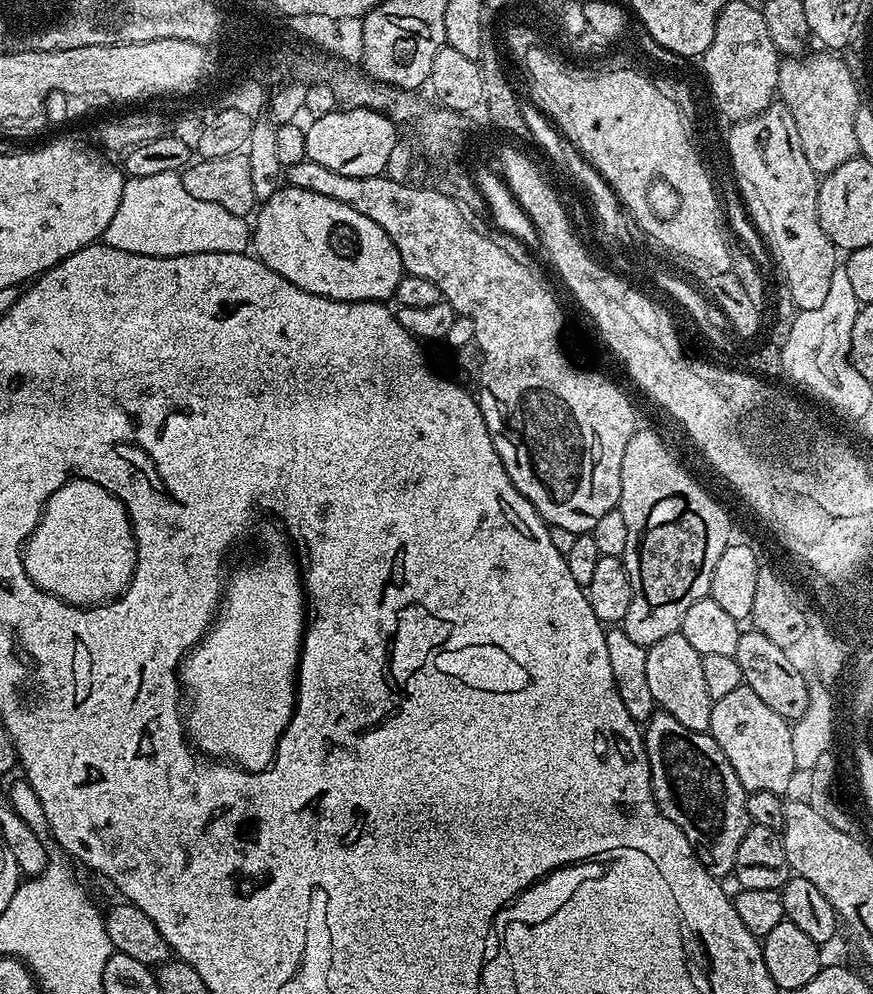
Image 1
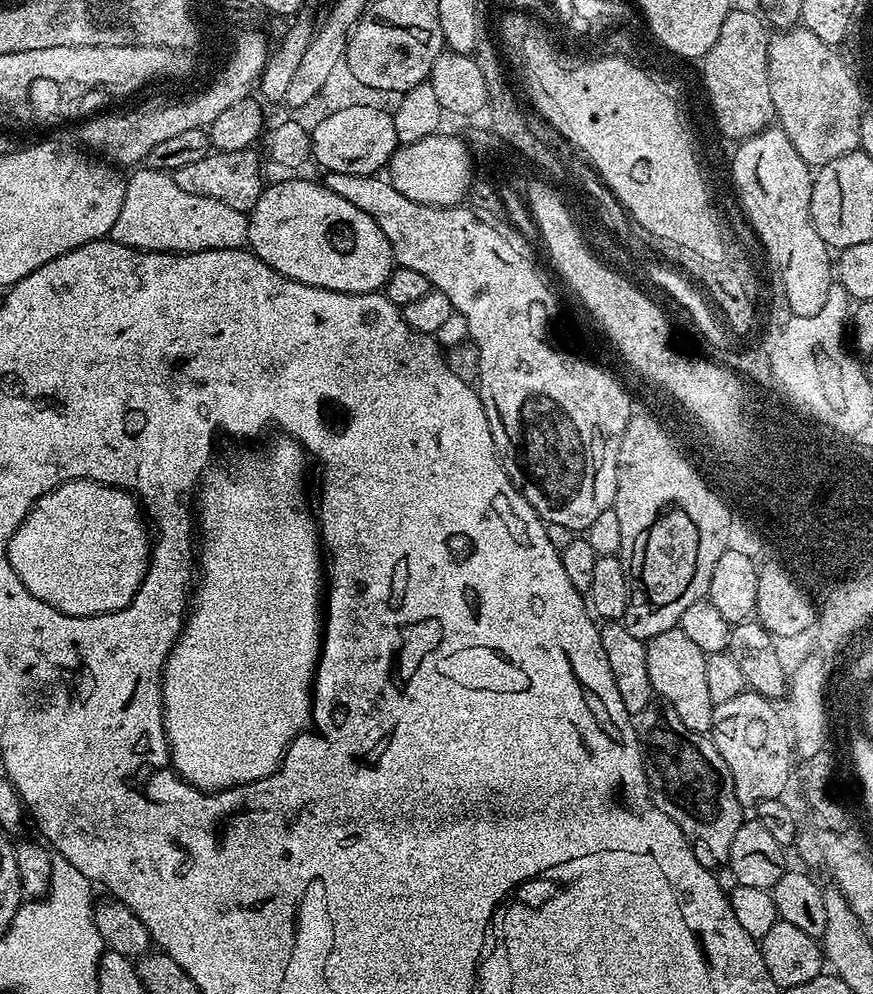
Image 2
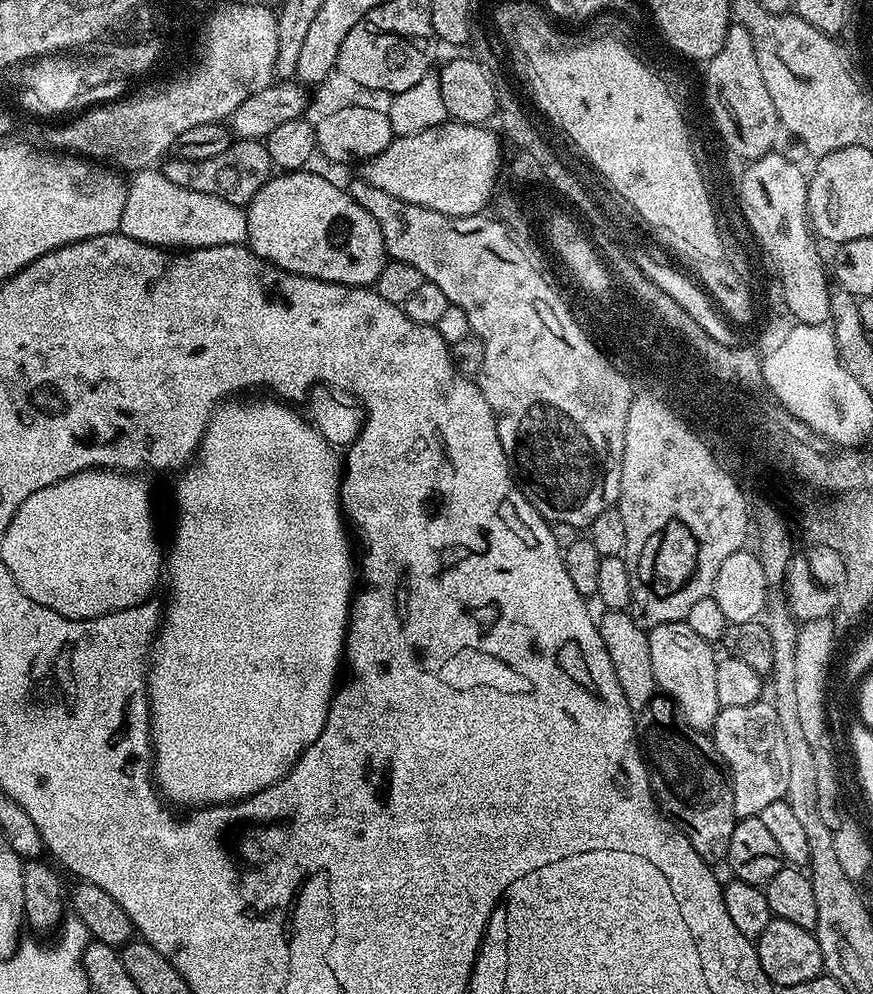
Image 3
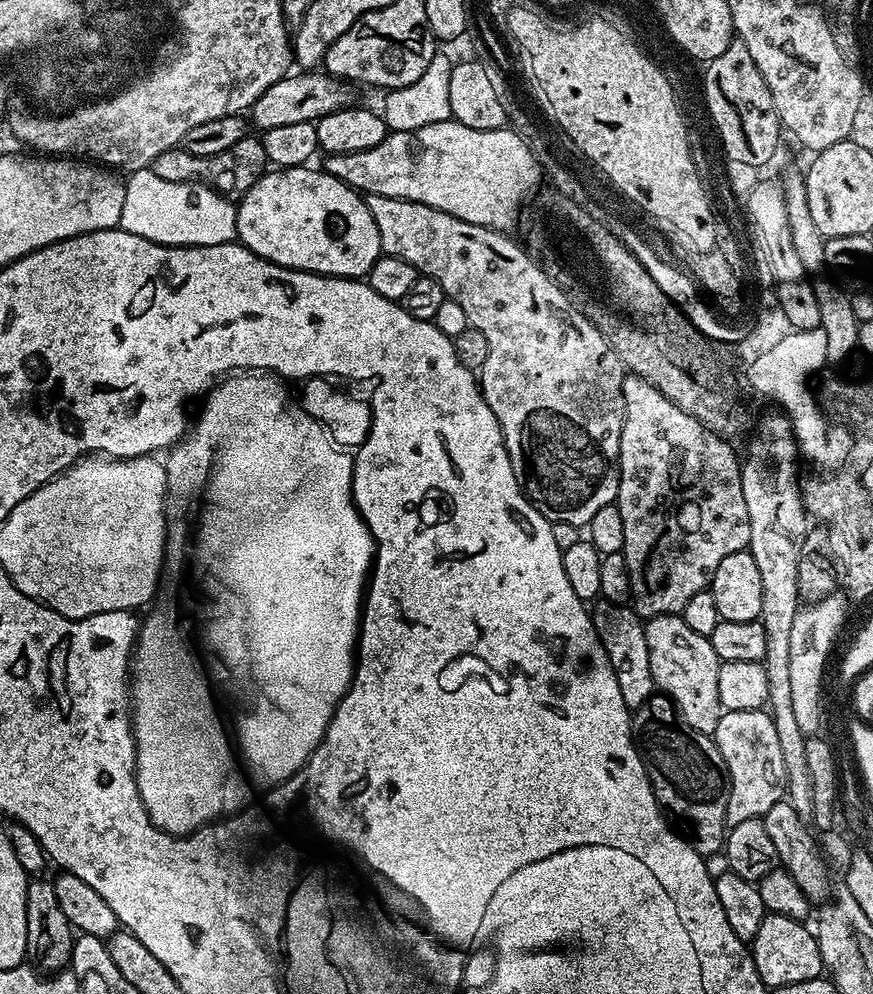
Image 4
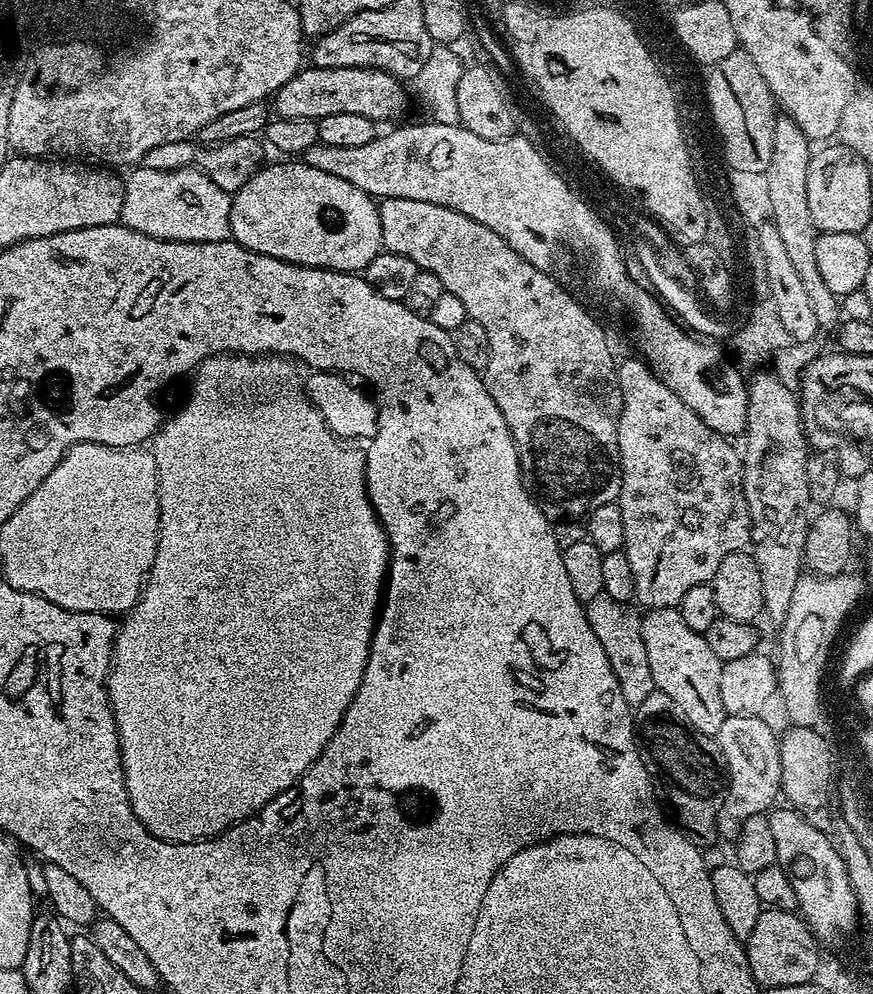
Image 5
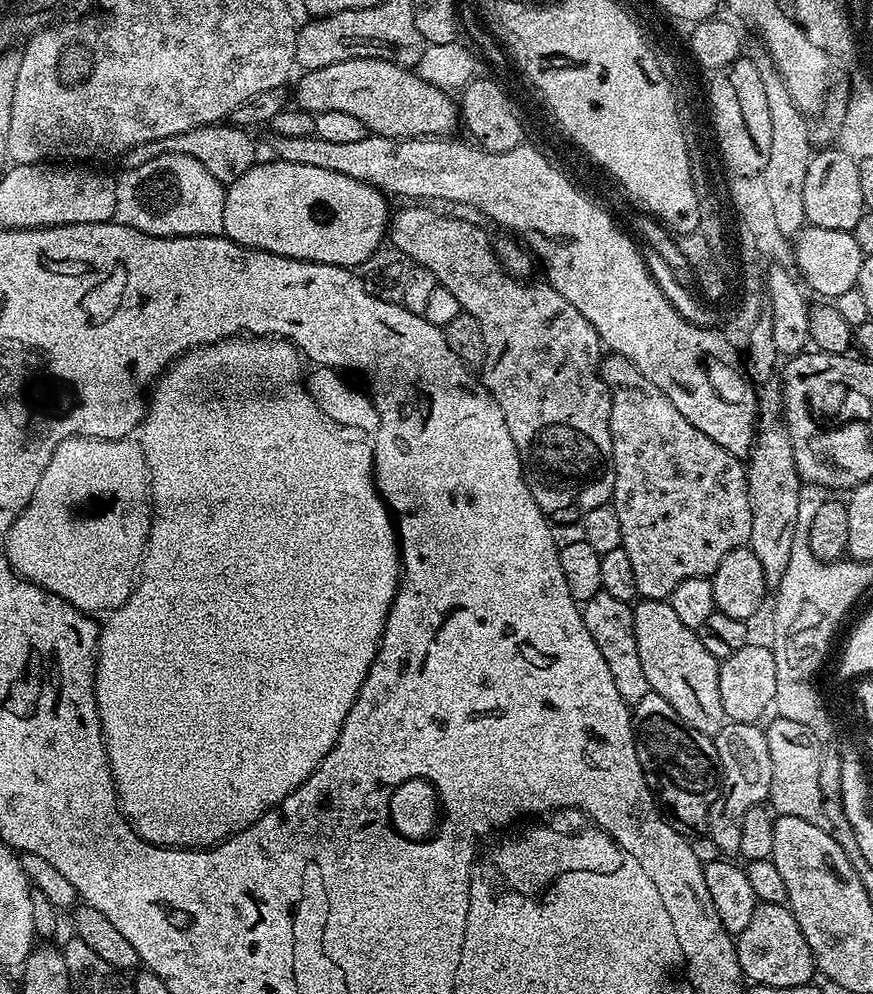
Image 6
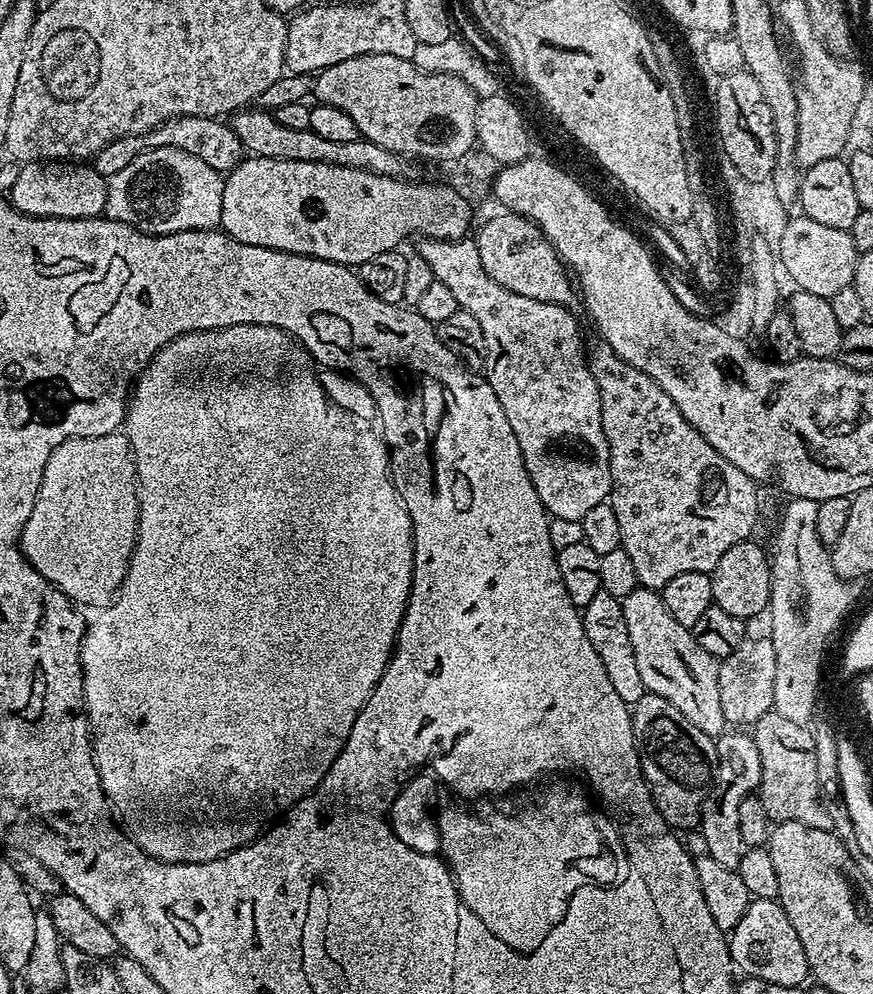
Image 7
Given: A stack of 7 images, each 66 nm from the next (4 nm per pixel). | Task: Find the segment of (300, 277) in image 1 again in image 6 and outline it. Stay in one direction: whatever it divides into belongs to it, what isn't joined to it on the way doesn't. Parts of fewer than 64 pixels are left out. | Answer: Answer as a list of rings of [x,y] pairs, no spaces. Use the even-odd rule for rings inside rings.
[[[279,158],[273,159],[273,164],[263,164],[257,162],[252,165],[242,178],[238,178],[234,183],[227,185],[224,194],[224,231],[223,235],[227,236],[235,244],[245,244],[248,248],[257,248],[263,252],[272,252],[276,257],[289,256],[295,260],[313,260],[319,264],[336,264],[339,268],[352,268],[358,266],[370,254],[374,254],[376,249],[381,247],[383,238],[390,228],[390,211],[388,212],[389,201],[385,193],[379,192],[374,186],[366,182],[358,182],[358,178],[346,178],[346,174],[334,174],[334,170],[318,170],[318,166],[298,166],[294,162],[286,162]]]

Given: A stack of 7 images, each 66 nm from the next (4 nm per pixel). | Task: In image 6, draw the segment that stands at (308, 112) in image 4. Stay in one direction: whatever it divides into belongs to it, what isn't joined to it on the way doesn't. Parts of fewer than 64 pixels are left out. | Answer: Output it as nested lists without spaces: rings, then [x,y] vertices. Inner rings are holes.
[[[354,58],[334,62],[334,66],[310,68],[294,88],[294,100],[305,112],[313,114],[326,110],[342,110],[359,118],[374,136],[395,140],[417,138],[448,138],[458,128],[458,104],[449,93],[435,88],[392,60]]]

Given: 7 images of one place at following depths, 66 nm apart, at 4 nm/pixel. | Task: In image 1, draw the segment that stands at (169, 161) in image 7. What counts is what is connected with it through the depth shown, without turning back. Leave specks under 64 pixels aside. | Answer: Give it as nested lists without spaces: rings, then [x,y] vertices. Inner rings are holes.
[[[167,172],[150,174],[150,178],[134,176],[125,179],[122,202],[118,202],[118,211],[114,213],[110,226],[106,226],[102,240],[103,243],[114,246],[114,250],[147,256],[181,256],[195,252],[248,252],[250,224],[245,217],[230,214],[226,206],[194,198],[186,191],[186,186],[182,186],[180,172]]]

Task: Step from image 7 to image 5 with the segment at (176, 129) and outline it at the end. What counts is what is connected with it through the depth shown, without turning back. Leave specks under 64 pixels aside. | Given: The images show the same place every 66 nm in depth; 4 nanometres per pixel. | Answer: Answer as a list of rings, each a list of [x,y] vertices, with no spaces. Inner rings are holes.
[[[255,136],[234,138],[230,142],[222,142],[215,146],[190,139],[182,142],[165,142],[163,146],[154,146],[154,150],[144,155],[142,164],[143,167],[154,170],[197,168],[198,171],[205,172],[222,191],[235,194],[239,188],[246,186],[246,182],[250,182],[250,178],[254,178],[256,172],[260,171],[265,163],[264,152],[266,153],[265,145]]]

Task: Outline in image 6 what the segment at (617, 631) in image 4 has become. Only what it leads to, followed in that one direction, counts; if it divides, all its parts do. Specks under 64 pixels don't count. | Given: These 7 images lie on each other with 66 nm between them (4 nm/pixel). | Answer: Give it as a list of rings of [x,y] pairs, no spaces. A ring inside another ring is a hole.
[[[603,590],[594,594],[594,598],[583,601],[582,611],[586,630],[590,630],[590,638],[594,638],[594,646],[602,658],[606,658],[606,667],[614,677],[614,687],[618,694],[629,704],[635,706],[646,698],[649,686],[646,682],[646,674],[642,671],[642,658],[638,658],[638,638],[634,638],[634,618],[632,617],[633,605],[626,600],[613,598]]]

